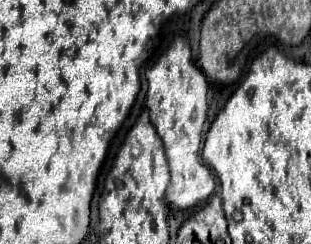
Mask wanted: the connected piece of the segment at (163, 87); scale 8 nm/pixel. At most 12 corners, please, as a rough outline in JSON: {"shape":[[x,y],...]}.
{"shape":[[175,36],[147,70],[147,108],[165,144],[165,198],[189,210],[215,178],[199,150],[207,78]]}

